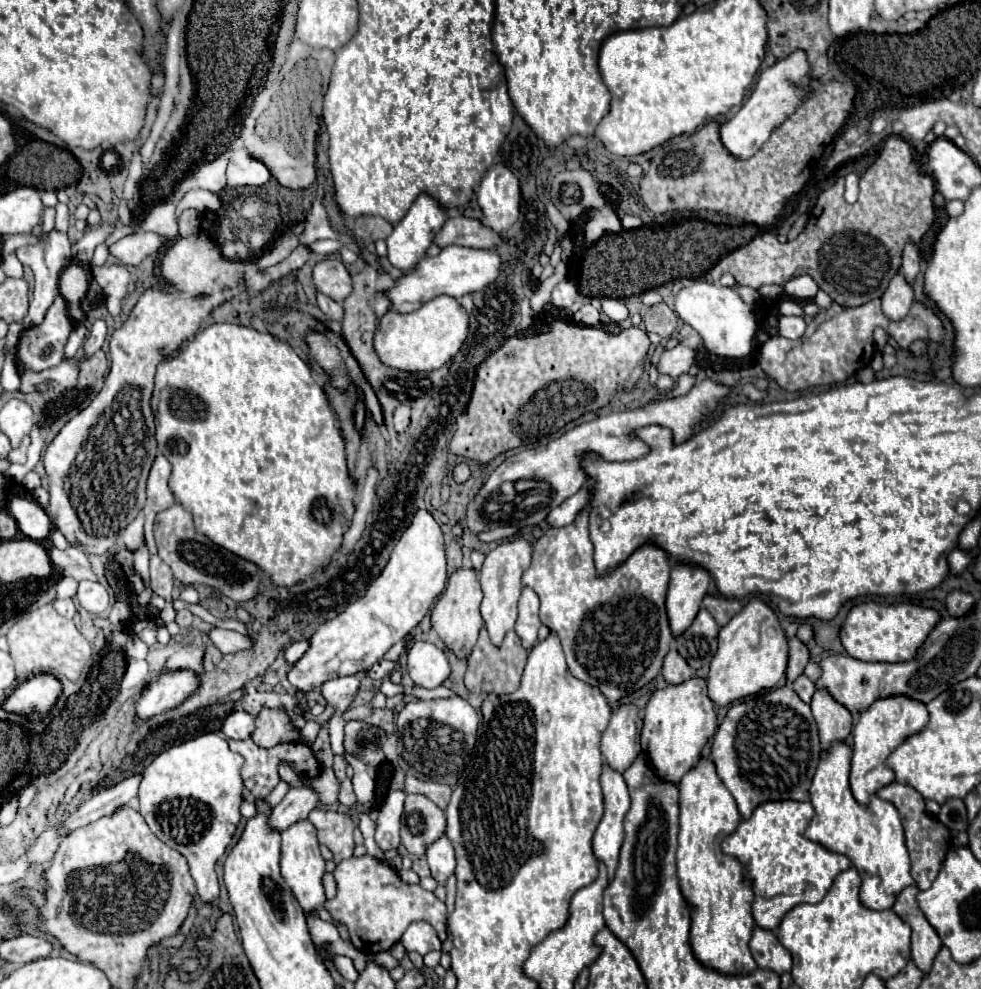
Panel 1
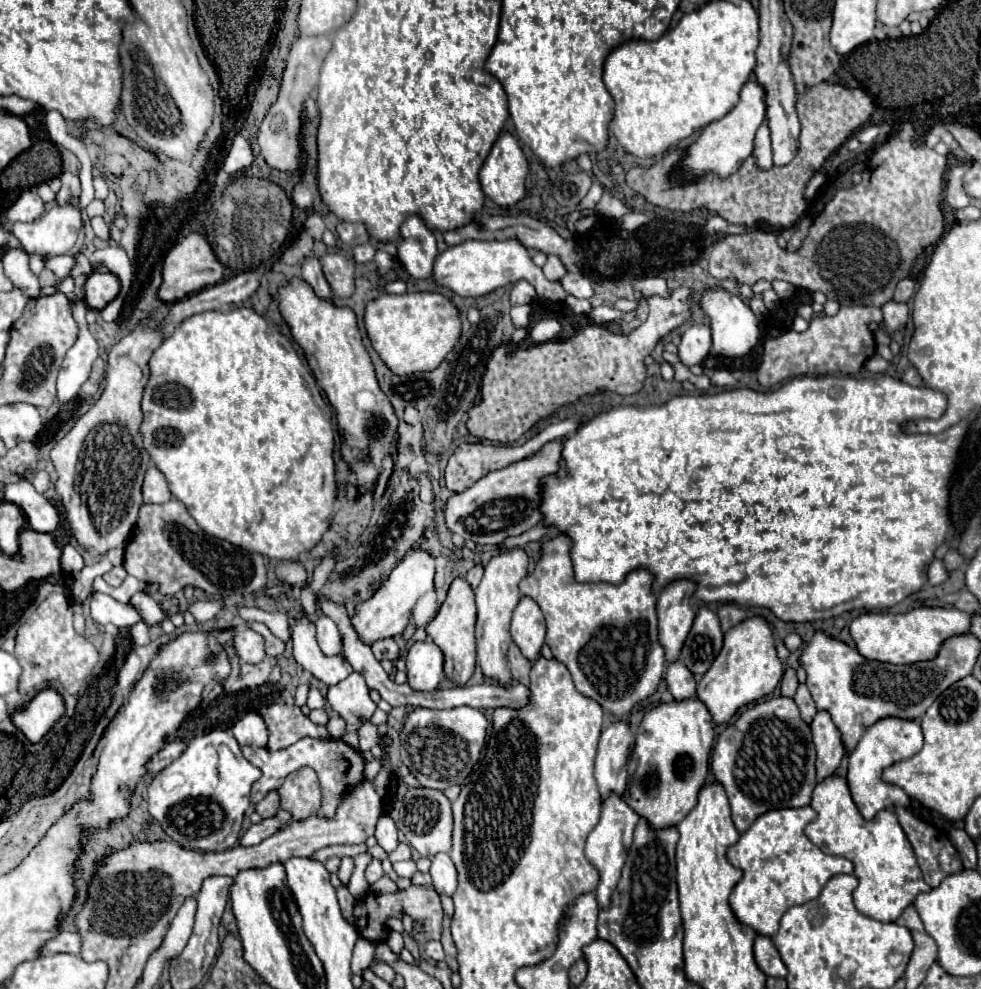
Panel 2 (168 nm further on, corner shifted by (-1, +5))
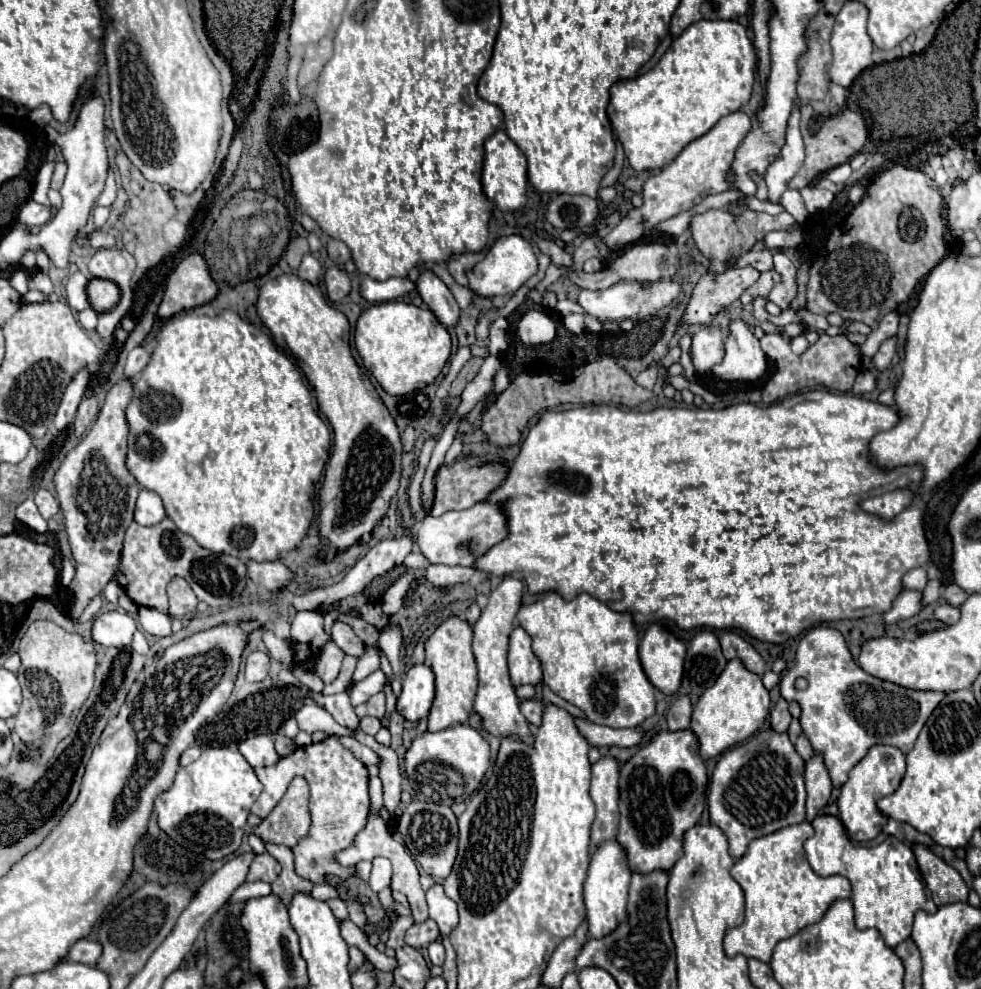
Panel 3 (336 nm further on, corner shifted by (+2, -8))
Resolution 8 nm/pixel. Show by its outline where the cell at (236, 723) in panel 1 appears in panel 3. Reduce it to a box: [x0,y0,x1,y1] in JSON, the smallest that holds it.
[239,734,281,768]

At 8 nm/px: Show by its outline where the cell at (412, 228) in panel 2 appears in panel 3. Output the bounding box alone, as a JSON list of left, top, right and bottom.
[417,272,459,328]

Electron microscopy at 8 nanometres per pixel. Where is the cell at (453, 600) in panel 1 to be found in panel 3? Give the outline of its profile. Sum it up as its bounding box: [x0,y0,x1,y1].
[425,618,477,732]

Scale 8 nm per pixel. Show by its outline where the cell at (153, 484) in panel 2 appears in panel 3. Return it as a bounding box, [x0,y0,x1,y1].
[135,490,165,526]

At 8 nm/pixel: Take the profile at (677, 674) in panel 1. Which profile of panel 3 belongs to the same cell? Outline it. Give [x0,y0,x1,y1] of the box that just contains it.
[667,696,691,732]

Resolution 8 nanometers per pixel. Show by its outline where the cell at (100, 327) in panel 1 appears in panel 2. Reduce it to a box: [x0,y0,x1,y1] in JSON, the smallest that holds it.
[58,327,98,403]

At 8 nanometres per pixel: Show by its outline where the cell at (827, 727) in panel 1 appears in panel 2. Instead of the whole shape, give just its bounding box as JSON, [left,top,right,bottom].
[810,711,844,781]

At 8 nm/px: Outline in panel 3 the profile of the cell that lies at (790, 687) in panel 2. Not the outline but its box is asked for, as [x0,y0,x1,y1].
[771,698,791,732]

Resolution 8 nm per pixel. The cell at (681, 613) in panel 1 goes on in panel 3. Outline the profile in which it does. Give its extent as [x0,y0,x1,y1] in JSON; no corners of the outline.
[639,624,685,696]

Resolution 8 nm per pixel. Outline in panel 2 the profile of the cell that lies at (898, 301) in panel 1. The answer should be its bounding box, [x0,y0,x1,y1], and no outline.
[882,301,910,333]

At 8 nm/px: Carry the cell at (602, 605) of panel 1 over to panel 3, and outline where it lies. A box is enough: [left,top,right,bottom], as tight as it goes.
[517,592,655,728]

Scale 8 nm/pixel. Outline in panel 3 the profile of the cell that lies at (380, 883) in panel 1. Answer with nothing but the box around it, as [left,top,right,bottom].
[405,920,439,948]

